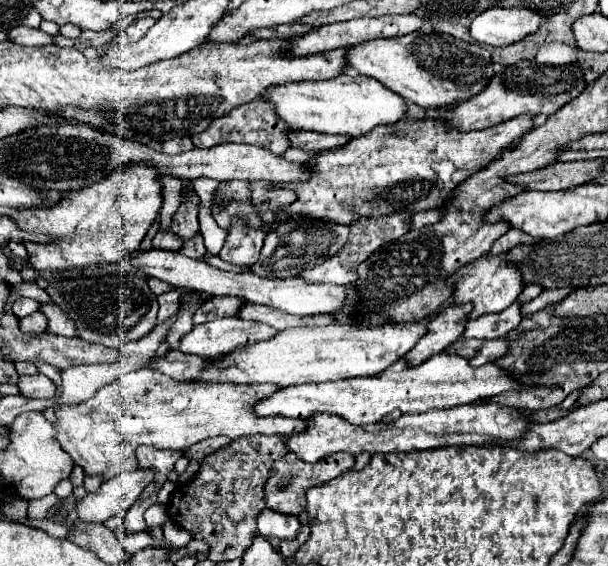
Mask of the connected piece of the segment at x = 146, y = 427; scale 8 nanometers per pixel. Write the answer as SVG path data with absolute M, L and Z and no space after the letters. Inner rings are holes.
M142 368L134 374L126 374L124 380L104 386L82 404L56 410L56 440L86 474L102 474L104 480L110 480L116 474L138 468L134 450L140 444L184 452L192 444L212 436L288 436L306 430L306 420L286 418L280 414L254 414L254 406L278 388L280 386L206 386L206 382L176 382L152 368ZM130 410L142 410L142 414L130 414Z

